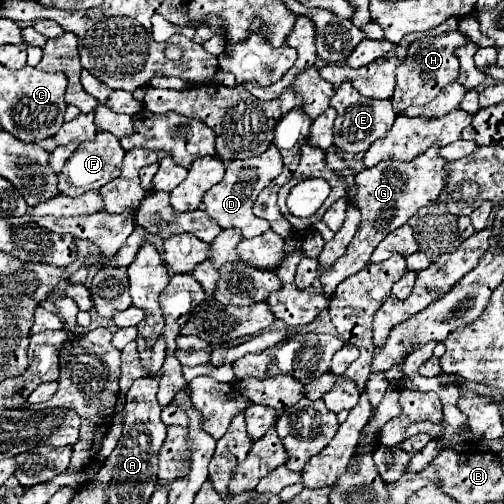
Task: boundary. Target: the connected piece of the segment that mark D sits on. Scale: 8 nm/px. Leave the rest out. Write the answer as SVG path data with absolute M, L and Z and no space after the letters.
M270 146L264 154L256 156L256 158L246 158L246 160L232 160L226 166L226 174L222 178L222 182L218 182L216 186L212 186L202 200L202 206L206 210L206 214L216 220L220 224L220 228L228 230L228 228L238 228L242 232L244 238L254 238L264 234L270 224L258 216L252 214L252 204L256 200L256 196L260 194L262 188L266 188L280 172L282 172L282 156L278 152L276 146Z

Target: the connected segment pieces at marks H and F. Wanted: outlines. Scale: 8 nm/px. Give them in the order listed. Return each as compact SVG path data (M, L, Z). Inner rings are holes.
M452 30L440 36L424 36L420 40L414 40L408 46L408 58L404 58L404 64L396 68L396 88L392 94L392 108L396 114L404 114L410 106L424 106L428 104L442 88L446 88L450 82L456 82L458 78L458 56L456 48L468 44L470 38L462 30Z
M98 130L98 136L94 142L82 142L76 148L76 152L66 160L62 172L58 174L58 192L74 198L74 196L82 196L88 190L102 188L106 182L120 176L122 158L124 158L124 148L120 146L118 138L104 130Z

